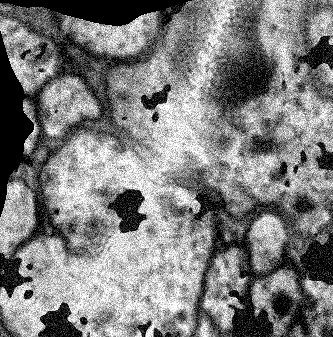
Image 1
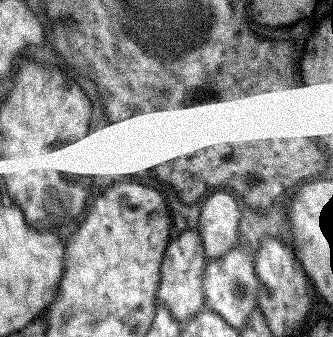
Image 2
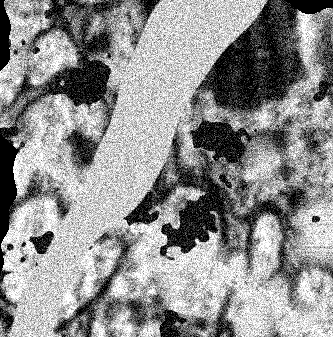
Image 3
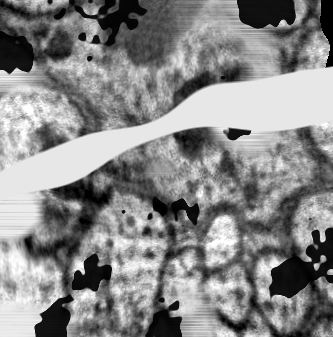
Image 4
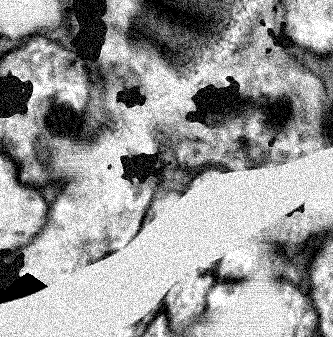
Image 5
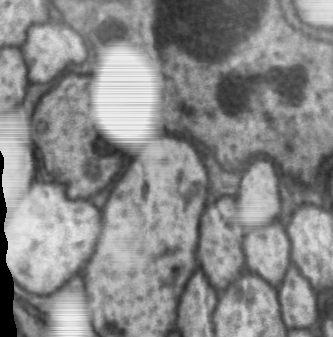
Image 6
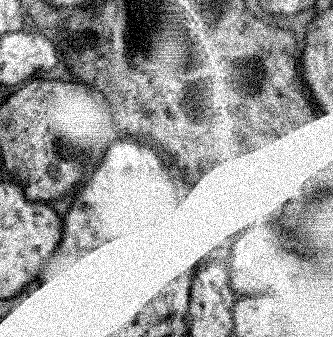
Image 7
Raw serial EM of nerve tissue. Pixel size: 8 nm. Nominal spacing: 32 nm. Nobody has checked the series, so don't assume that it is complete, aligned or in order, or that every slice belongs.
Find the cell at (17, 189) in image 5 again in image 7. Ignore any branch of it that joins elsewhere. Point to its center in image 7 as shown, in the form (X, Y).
(7, 243)

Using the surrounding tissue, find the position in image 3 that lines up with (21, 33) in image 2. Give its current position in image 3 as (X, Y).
(62, 60)

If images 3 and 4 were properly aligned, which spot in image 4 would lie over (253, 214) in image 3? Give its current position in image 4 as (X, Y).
(205, 217)

